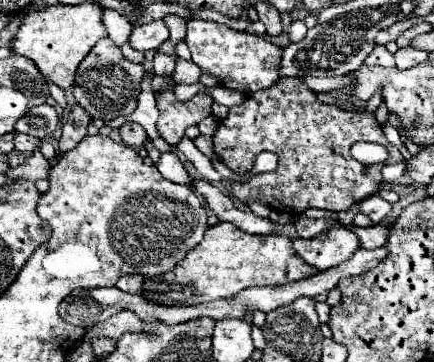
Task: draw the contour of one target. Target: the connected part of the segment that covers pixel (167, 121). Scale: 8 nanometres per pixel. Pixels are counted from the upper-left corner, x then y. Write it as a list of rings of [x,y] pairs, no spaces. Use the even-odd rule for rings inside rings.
[[[162,90],[162,92],[158,92],[158,94],[156,94],[156,108],[160,110],[160,118],[158,118],[158,122],[156,122],[158,134],[160,134],[168,144],[176,146],[176,144],[184,138],[184,132],[186,132],[188,126],[196,126],[196,124],[200,124],[206,116],[212,114],[212,104],[214,104],[214,100],[212,100],[210,94],[206,94],[206,100],[208,100],[208,102],[182,102],[182,100],[174,98],[174,90]]]

